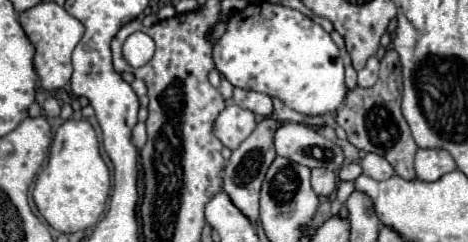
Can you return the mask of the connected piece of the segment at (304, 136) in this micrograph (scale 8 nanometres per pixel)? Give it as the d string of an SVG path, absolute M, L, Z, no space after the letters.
M281 125L273 135L273 145L279 157L287 157L309 169L325 167L339 171L345 159L333 141L305 125Z

